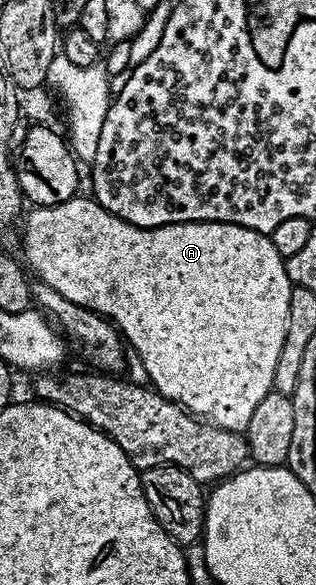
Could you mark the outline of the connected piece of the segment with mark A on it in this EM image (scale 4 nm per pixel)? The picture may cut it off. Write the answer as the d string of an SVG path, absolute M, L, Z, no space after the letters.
M76 196L56 206L37 206L26 211L22 219L24 222L21 258L29 267L30 273L38 281L53 288L53 292L61 292L65 300L84 306L87 310L110 320L115 329L123 335L133 354L135 349L135 354L147 373L146 381L159 393L164 394L170 402L179 403L200 419L212 422L223 430L246 431L257 404L261 404L261 400L265 400L265 396L273 389L273 372L277 369L277 356L281 356L281 344L285 344L285 328L289 316L292 284L287 275L287 263L279 255L277 248L273 248L270 237L228 222L178 222L153 228L134 226L113 216L113 212L101 208L101 204L96 202L94 197L83 197Z

